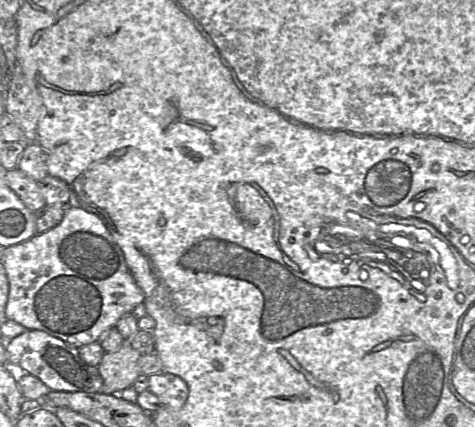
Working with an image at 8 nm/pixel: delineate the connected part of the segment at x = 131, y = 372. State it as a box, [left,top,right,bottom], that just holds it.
[98,342,141,394]

